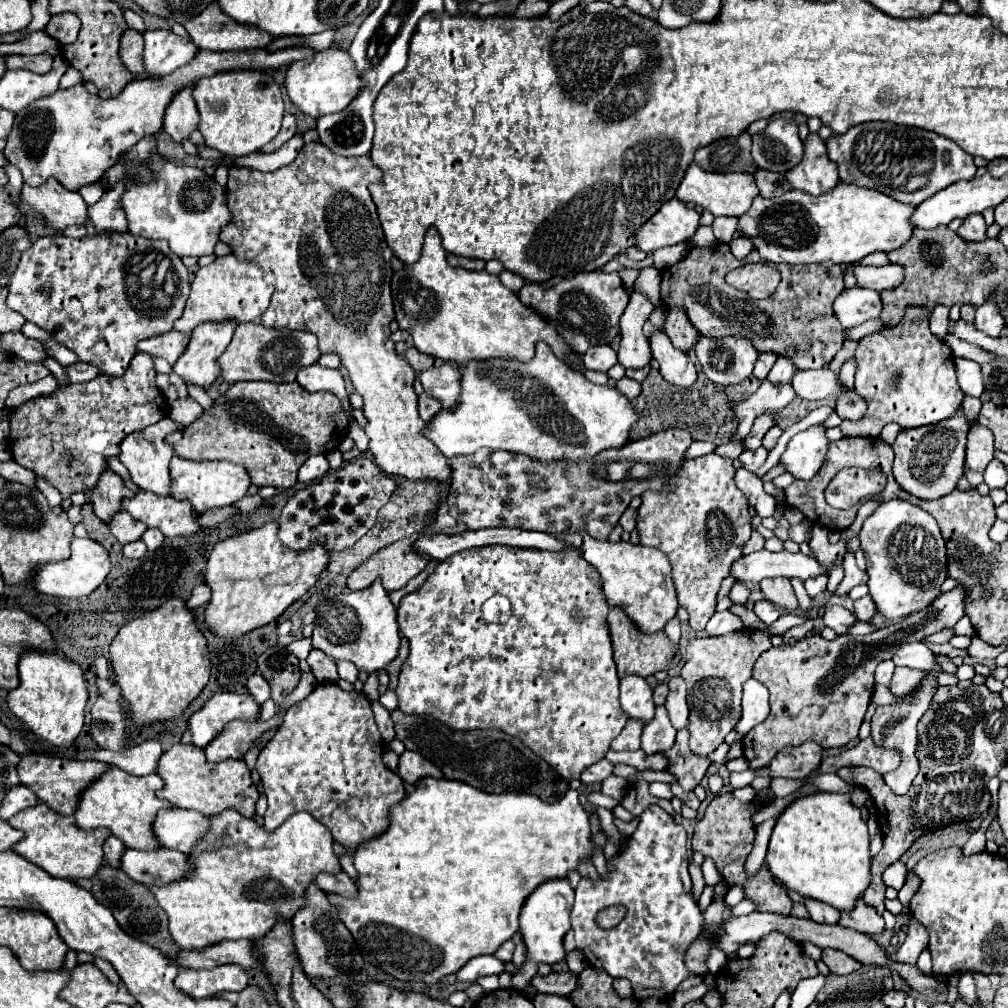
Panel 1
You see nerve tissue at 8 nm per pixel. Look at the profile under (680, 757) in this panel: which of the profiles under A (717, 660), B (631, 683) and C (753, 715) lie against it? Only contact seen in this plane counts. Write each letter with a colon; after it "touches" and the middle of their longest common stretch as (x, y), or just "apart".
A: touches (689, 746)
B: apart
C: apart

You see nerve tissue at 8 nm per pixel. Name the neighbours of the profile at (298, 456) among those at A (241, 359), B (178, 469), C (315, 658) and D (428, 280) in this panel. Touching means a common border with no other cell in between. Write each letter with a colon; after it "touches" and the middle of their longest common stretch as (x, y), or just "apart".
A: touches (263, 380)
B: touches (218, 460)
C: apart
D: apart

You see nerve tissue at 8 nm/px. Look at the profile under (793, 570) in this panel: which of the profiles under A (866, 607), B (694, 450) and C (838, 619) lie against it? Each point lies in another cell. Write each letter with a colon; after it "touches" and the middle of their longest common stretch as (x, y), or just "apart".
A: apart
B: apart
C: apart

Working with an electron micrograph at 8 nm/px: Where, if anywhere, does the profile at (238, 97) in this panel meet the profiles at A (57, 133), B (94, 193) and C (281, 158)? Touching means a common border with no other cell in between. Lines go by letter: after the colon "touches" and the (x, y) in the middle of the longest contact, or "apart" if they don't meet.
A: touches (229, 70)
B: apart
C: touches (246, 155)

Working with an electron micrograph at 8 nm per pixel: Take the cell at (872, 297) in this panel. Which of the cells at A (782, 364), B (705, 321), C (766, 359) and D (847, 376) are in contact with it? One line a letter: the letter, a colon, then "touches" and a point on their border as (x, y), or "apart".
A: apart
B: touches (833, 311)
C: apart
D: apart

